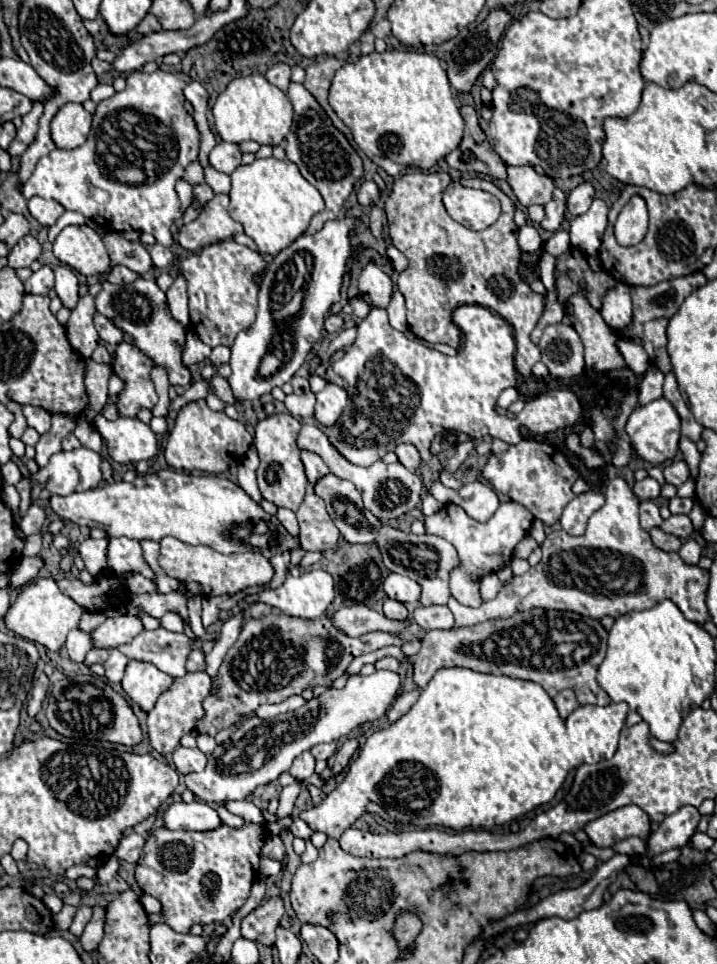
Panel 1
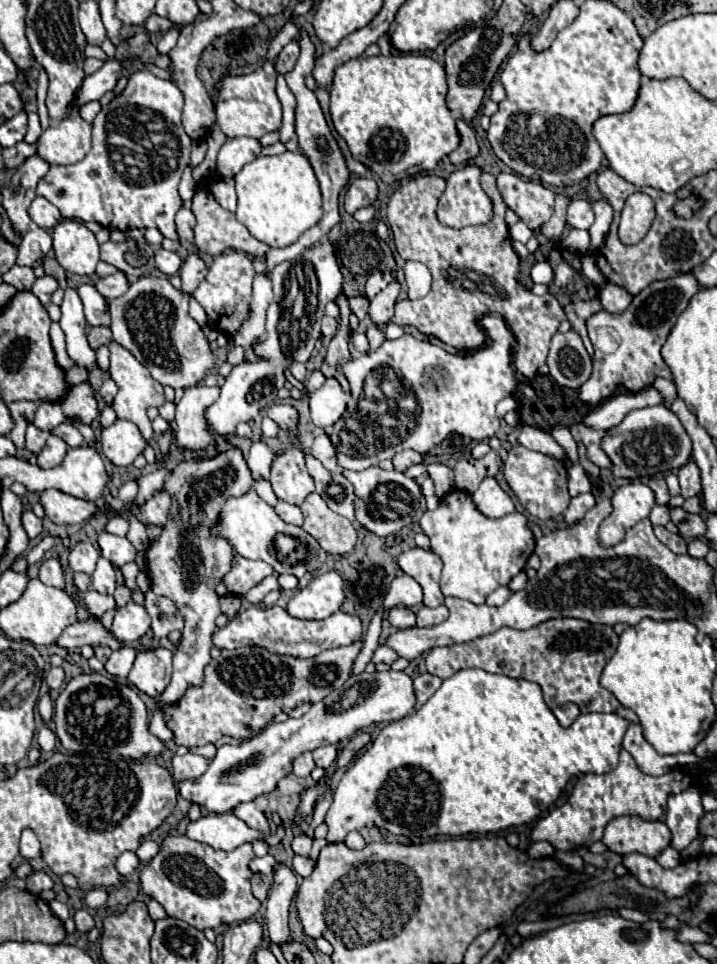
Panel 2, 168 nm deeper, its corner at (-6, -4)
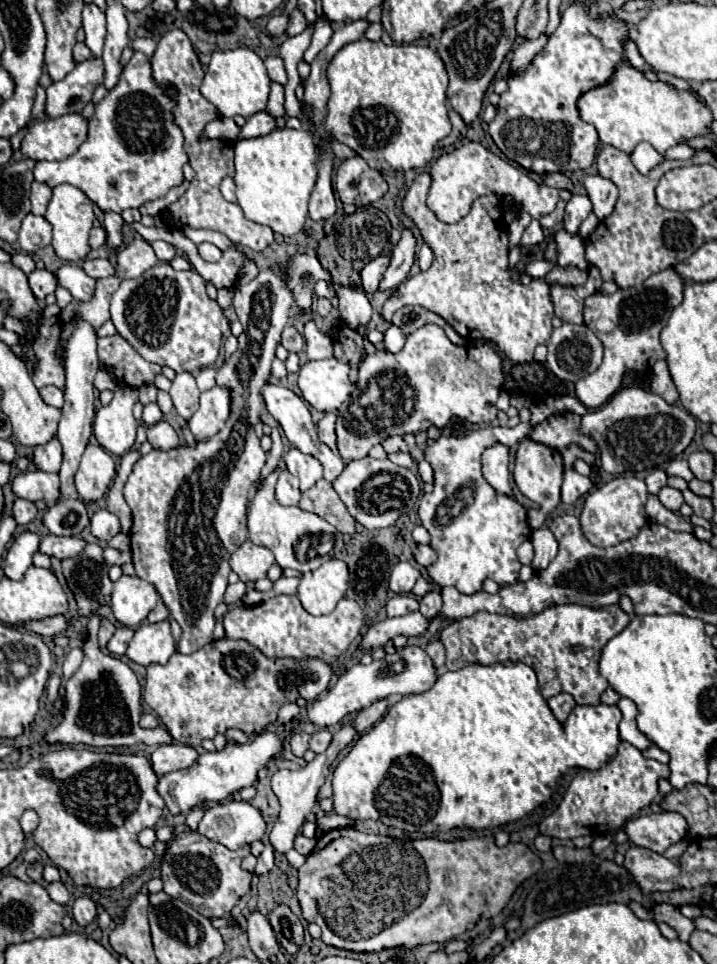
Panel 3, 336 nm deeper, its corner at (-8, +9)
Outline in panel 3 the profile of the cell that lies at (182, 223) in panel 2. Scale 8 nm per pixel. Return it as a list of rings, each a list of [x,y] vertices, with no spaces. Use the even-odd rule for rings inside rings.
[[[203,242],[203,244],[199,244],[197,248],[199,248],[201,258],[207,260],[207,262],[217,262],[217,260],[221,258],[221,254],[223,254],[215,244],[209,244],[209,242]]]

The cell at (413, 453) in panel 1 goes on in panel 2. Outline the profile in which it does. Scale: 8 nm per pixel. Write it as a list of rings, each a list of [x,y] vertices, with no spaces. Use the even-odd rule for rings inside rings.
[[[403,449],[393,457],[393,465],[397,471],[407,471],[411,465],[417,465],[421,461],[423,461],[423,457],[413,449]]]

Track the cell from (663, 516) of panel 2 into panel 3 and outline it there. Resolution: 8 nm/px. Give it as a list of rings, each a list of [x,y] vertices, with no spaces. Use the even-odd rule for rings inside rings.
[[[663,486],[657,496],[663,502],[663,506],[669,508],[669,510],[673,510],[673,512],[677,512],[681,508],[681,504],[685,502],[683,494],[679,490],[675,490],[675,488],[669,488],[669,486]]]

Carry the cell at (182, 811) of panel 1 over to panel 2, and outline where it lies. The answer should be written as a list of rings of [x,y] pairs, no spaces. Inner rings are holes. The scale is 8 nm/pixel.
[[[207,813],[201,815],[197,821],[189,821],[187,837],[207,843],[215,849],[231,851],[241,843],[251,843],[255,839],[263,839],[265,843],[273,845],[275,837],[265,837],[259,831],[247,827],[241,819],[233,813]]]

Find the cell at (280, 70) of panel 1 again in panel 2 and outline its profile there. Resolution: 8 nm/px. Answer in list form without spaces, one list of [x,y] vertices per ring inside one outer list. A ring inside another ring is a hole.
[[[293,39],[291,43],[287,43],[283,47],[279,57],[275,59],[275,71],[279,75],[287,75],[289,71],[293,71],[293,65],[297,63],[297,57],[299,57],[299,43]]]

